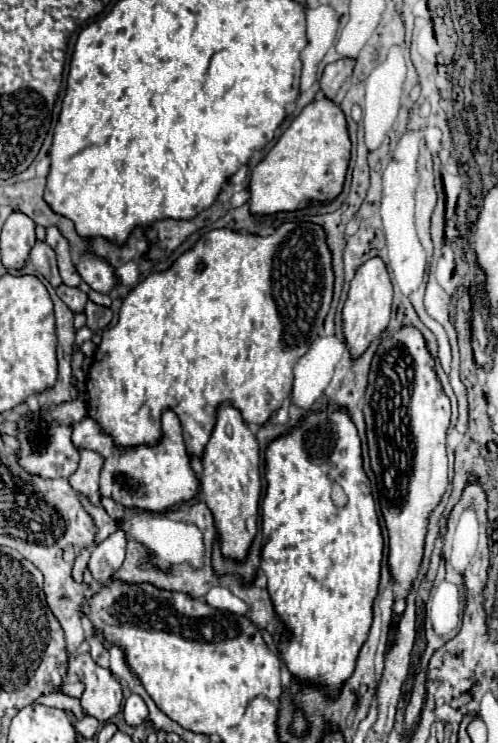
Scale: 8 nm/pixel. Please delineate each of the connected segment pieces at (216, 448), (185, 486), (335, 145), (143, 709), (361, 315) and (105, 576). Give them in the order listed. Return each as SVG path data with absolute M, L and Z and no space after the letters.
M221 405L217 411L217 423L203 453L201 495L213 513L223 557L241 563L247 561L249 547L257 535L259 517L259 445L253 431L245 425L241 413L231 405Z
M173 411L163 413L163 437L155 447L135 447L135 449L117 449L113 439L97 427L97 423L89 417L71 425L71 439L77 449L91 449L105 457L105 465L101 469L101 495L109 497L123 507L139 507L145 511L165 511L167 507L187 501L199 493L199 481L191 469L179 419Z
M329 99L309 103L279 137L275 147L253 169L249 181L249 213L253 217L301 211L309 203L329 203L341 191L349 167L351 141L345 115Z
M135 693L127 699L123 713L125 713L125 721L129 725L141 725L147 719L147 715L149 715L145 701L139 695L135 695Z
M373 257L371 261L363 263L357 269L355 279L351 281L349 297L343 307L343 337L349 347L351 359L357 359L365 353L365 349L381 337L381 333L389 325L391 317L391 299L393 299L393 285L387 275L387 267L379 257Z
M117 531L91 551L89 571L93 571L97 583L109 583L113 573L121 567L123 559L125 559L125 533Z

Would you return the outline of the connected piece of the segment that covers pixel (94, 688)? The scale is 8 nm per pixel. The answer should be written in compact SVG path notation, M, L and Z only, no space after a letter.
M81 655L77 659L69 659L69 673L77 673L85 683L85 693L81 695L85 715L93 715L105 723L119 711L123 695L109 669L99 667L89 655Z

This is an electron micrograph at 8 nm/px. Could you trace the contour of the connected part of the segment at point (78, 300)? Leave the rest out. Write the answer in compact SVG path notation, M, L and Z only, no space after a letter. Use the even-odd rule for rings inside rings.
M57 287L57 295L61 297L61 301L73 311L73 313L83 313L85 311L85 303L87 303L87 295L79 289L71 289L71 287Z

